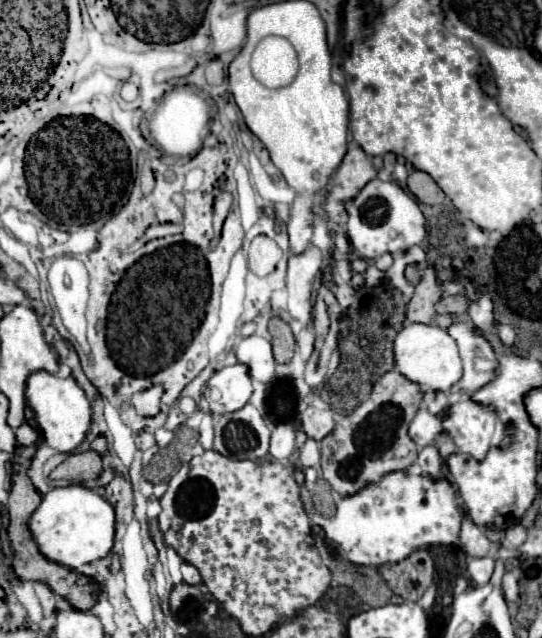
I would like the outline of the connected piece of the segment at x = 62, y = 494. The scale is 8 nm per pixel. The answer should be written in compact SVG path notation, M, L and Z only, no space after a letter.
M69 485L51 489L33 511L29 519L29 531L39 551L59 565L77 569L85 563L103 559L115 537L115 509L97 493L83 485Z

